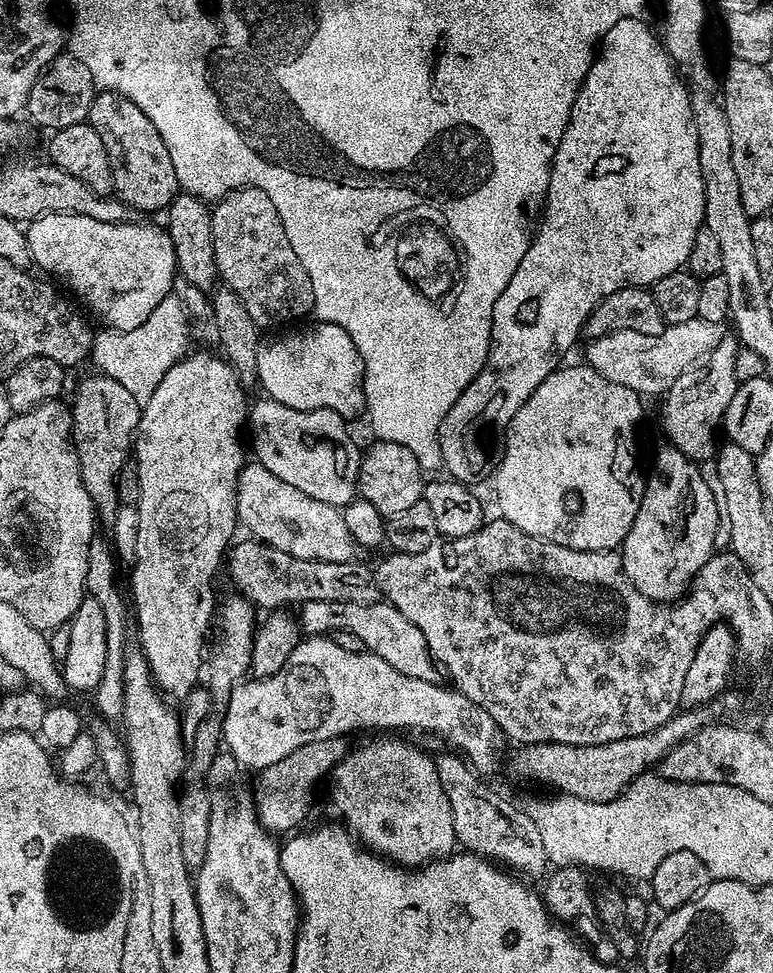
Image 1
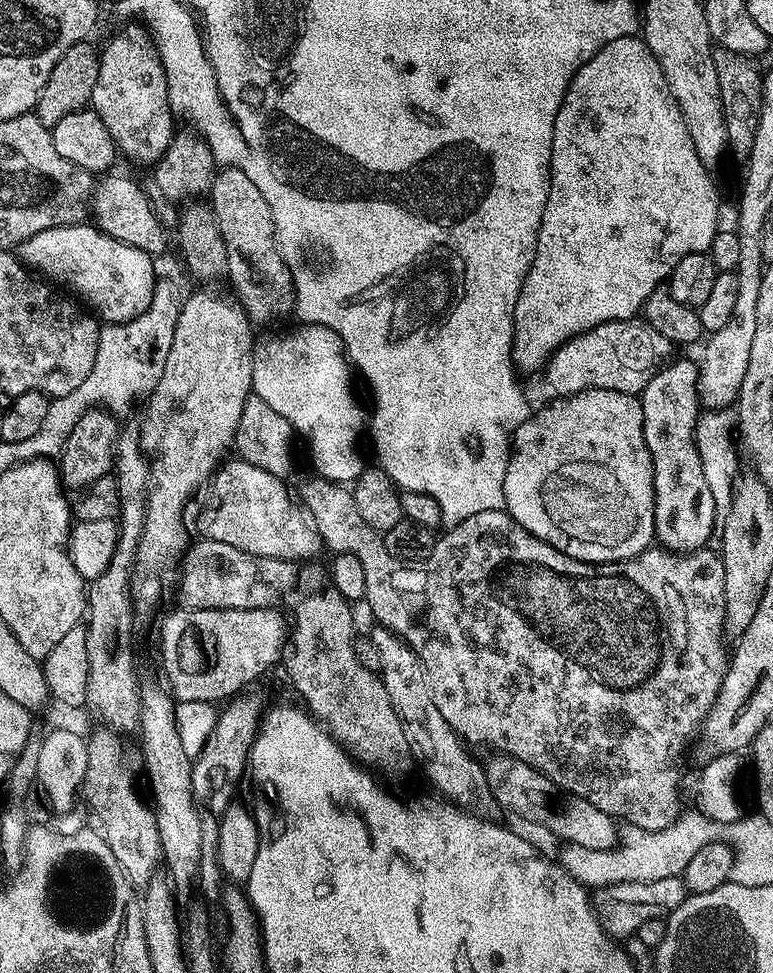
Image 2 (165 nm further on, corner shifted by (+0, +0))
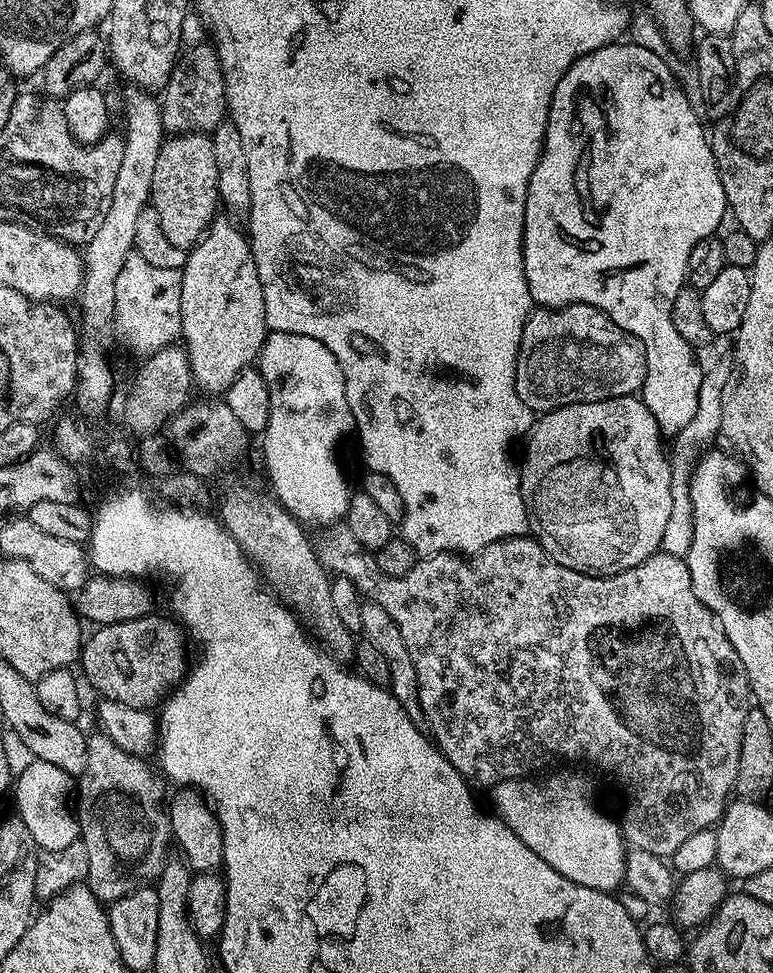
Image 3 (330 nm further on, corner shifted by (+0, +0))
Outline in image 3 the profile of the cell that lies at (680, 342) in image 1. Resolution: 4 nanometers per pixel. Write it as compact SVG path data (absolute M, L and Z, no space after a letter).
M567 304L561 308L536 306L533 307L531 314L526 318L526 326L522 330L522 342L516 355L516 389L518 390L518 398L522 398L522 402L532 413L543 414L553 412L555 408L570 406L571 404L585 404L586 402L618 398L619 396L630 396L639 393L643 389L645 378L646 350L642 346L642 342L638 338L634 338L634 334L622 330L622 326L615 324L602 310L598 310L589 304Z

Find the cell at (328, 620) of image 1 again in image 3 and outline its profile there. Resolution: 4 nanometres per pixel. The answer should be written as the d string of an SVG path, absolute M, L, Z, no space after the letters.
M149 614L137 620L123 620L117 624L101 624L92 637L83 641L80 650L78 668L84 671L92 688L106 700L113 700L122 706L151 709L152 704L159 705L184 680L184 640L181 629L171 619L166 620L157 614Z

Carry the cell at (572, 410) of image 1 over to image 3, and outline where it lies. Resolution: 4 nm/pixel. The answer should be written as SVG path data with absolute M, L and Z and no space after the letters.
M635 395L619 396L609 400L598 402L586 402L585 404L571 404L555 408L553 412L543 413L533 423L529 430L524 444L524 461L519 461L520 489L522 498L526 502L528 511L528 523L530 532L540 545L562 566L566 566L575 572L587 572L589 574L611 574L614 572L625 572L627 568L638 566L646 562L646 558L655 556L661 551L660 543L662 534L666 534L666 522L670 522L670 482L672 481L672 465L669 453L666 451L666 444L662 439L662 433L658 422L654 422L654 414L645 406L643 399Z

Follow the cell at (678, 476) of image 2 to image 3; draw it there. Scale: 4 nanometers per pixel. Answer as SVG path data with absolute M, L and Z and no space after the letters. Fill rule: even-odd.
M631 42L607 44L582 58L575 60L562 74L562 82L558 82L558 90L554 90L554 98L550 102L550 114L546 122L544 148L540 151L540 161L530 178L530 186L524 203L524 273L530 286L530 294L537 305L545 308L561 308L567 304L589 304L602 310L622 330L634 334L642 342L646 350L646 378L642 389L643 402L654 414L654 422L658 422L661 433L665 437L674 438L687 428L690 418L696 413L696 395L700 392L700 384L704 380L704 372L696 361L697 349L692 347L682 334L678 334L678 326L674 326L672 311L674 302L680 291L686 286L686 262L690 262L690 250L698 242L717 235L716 227L723 222L728 212L728 199L722 190L722 178L718 174L716 159L712 153L709 133L705 125L698 121L697 115L690 110L686 94L676 78L673 65L668 65L663 55L654 53L644 46ZM655 396L672 396L672 404L668 400L655 400Z

